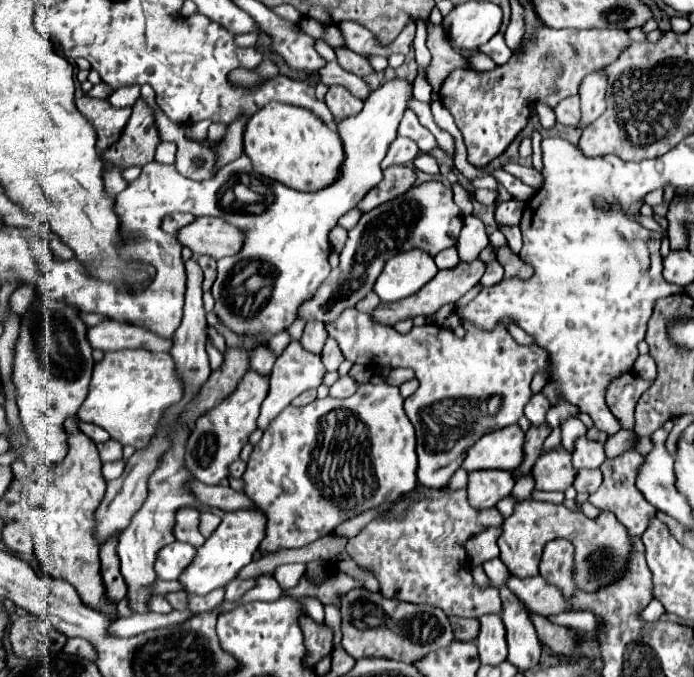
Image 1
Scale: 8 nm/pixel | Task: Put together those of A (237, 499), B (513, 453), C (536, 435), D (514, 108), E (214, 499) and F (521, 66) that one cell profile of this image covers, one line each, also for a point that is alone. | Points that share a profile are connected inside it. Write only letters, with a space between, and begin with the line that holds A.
A E
B
C
D F

